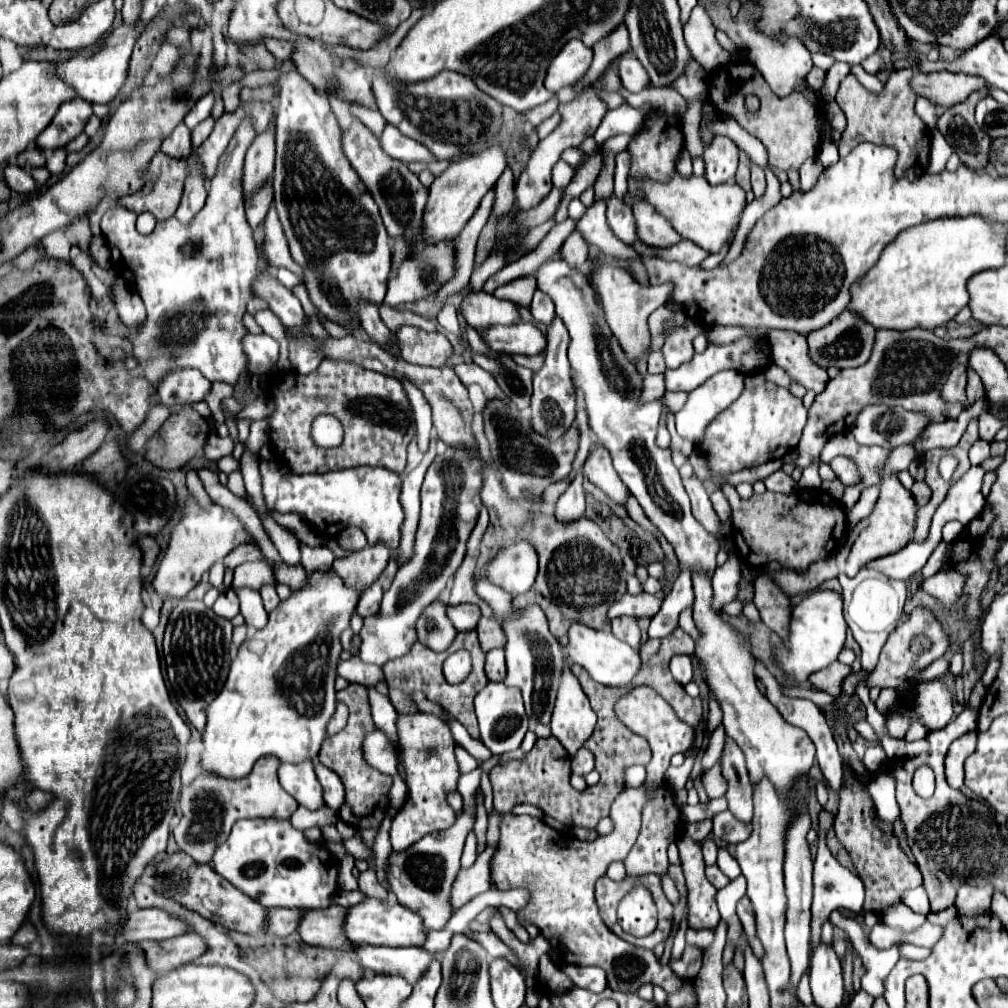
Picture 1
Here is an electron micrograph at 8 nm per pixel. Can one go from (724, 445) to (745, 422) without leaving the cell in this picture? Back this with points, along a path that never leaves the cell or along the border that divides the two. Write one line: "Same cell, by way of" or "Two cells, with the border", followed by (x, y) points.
Same cell, by way of (733, 434)

